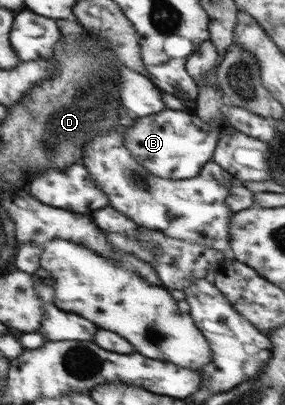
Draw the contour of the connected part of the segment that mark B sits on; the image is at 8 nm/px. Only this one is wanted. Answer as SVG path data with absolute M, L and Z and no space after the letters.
M163 109L157 114L142 116L141 118L136 117L136 123L124 134L124 141L126 142L126 147L130 150L130 153L147 169L152 172L155 176L164 179L173 179L175 181L185 181L194 176L197 176L201 170L204 168L204 164L212 160L214 155L214 150L216 149L220 135L225 131L231 131L228 120L224 120L222 123L219 121L206 121L203 120L199 115L195 114L194 111L184 111L184 110L173 110L173 109Z

